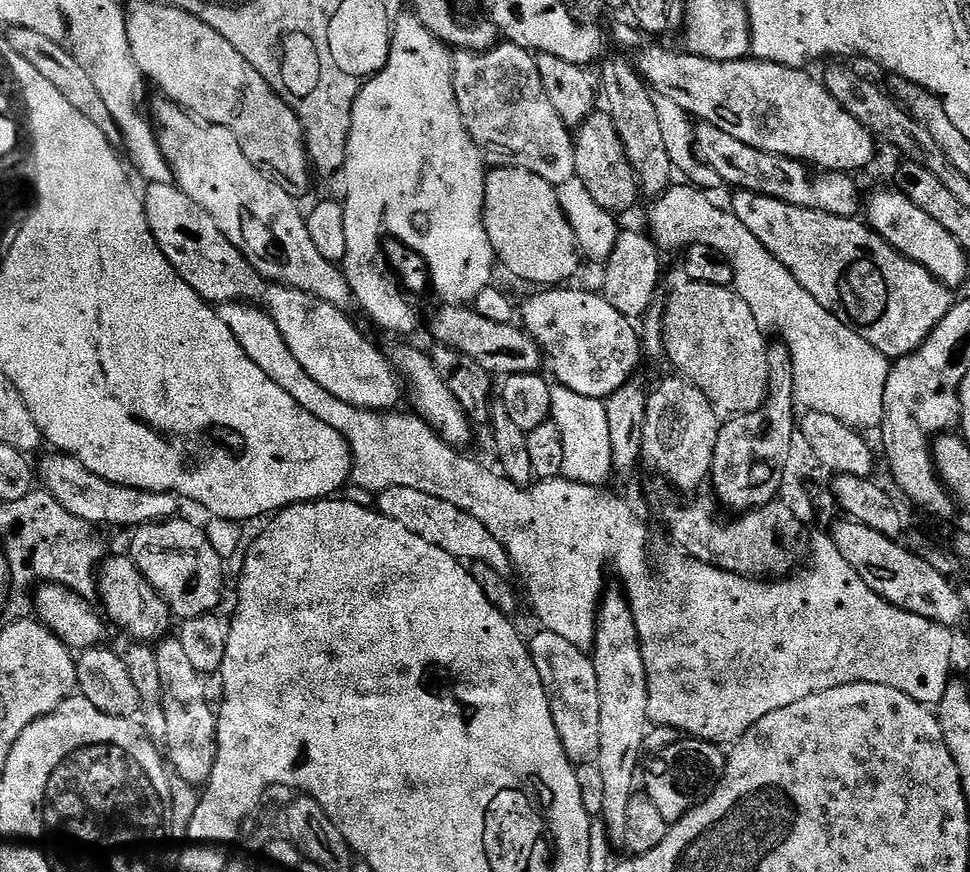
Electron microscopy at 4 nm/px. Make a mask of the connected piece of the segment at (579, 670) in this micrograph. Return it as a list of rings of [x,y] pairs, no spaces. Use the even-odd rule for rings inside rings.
[[[537,631],[537,636],[530,640],[530,655],[536,665],[540,681],[544,683],[544,690],[548,693],[548,702],[556,700],[556,716],[560,716],[560,740],[564,743],[564,752],[568,759],[579,762],[580,759],[597,759],[600,750],[600,698],[596,694],[596,675],[592,670],[589,653],[585,649],[566,642],[566,638],[558,638],[553,632]]]

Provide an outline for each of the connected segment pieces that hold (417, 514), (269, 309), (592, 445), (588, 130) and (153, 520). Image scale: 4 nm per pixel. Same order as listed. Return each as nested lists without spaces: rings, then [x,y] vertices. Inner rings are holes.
[[[390,486],[379,492],[375,500],[375,507],[383,516],[398,522],[398,526],[406,526],[410,534],[426,538],[430,546],[446,550],[446,554],[463,558],[465,561],[476,559],[478,563],[485,564],[492,570],[496,567],[496,560],[508,560],[504,547],[492,537],[490,530],[481,528],[473,516],[458,510],[458,506],[450,506],[450,502],[434,498],[434,494],[422,494],[422,490],[409,490],[407,486]],[[476,536],[480,541],[476,541]]]
[[[175,183],[151,184],[142,192],[146,222],[150,226],[156,245],[166,254],[170,266],[183,278],[186,286],[213,306],[247,302],[267,312],[290,354],[306,370],[322,390],[334,394],[355,408],[392,410],[400,400],[402,380],[391,359],[384,356],[344,317],[345,313],[334,305],[286,285],[264,279],[218,230],[214,218],[198,206]]]
[[[550,387],[550,418],[560,432],[563,449],[561,477],[579,484],[601,487],[613,471],[608,420],[603,401],[577,394],[568,387]]]
[[[593,110],[574,132],[575,179],[589,191],[590,198],[602,210],[620,214],[636,204],[637,180],[624,154],[623,146],[615,132],[614,122],[606,113]]]
[[[49,451],[49,456],[44,456],[38,464],[38,484],[70,514],[82,518],[95,526],[105,524],[108,528],[128,528],[135,530],[142,524],[159,524],[171,520],[182,505],[181,497],[172,492],[151,492],[138,490],[130,486],[118,486],[114,482],[106,482],[106,478],[98,478],[78,458],[67,456],[64,452]]]

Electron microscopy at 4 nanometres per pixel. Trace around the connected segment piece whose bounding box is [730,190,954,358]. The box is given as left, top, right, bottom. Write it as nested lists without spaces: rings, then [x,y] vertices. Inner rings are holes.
[[[736,190],[731,195],[730,211],[746,226],[746,230],[750,230],[750,234],[754,234],[754,238],[758,238],[758,242],[762,242],[762,246],[766,246],[766,250],[770,250],[770,254],[774,254],[774,258],[778,258],[778,262],[794,274],[797,282],[826,311],[839,316],[884,356],[899,358],[917,352],[934,326],[938,326],[938,322],[942,322],[942,318],[946,318],[952,309],[953,289],[947,288],[941,280],[935,280],[913,260],[907,260],[902,253],[895,252],[863,219],[827,216],[825,212],[790,206],[786,202],[778,202],[776,198],[766,198],[753,192]]]

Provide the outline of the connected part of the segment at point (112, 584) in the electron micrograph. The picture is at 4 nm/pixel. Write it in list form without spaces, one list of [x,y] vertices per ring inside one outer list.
[[[127,555],[112,556],[98,568],[98,600],[104,603],[104,612],[136,642],[156,642],[168,631],[170,609],[166,601],[150,586],[138,566]]]

